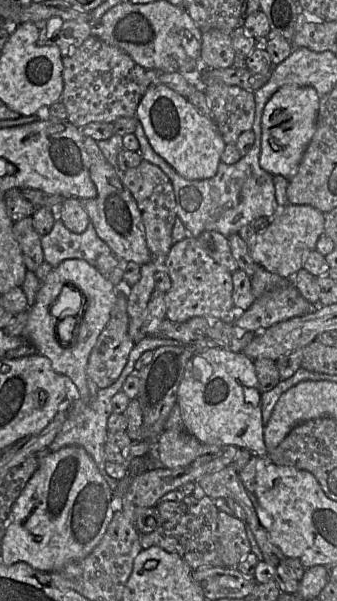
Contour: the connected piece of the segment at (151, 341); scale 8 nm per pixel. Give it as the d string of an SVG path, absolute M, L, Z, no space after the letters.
M144 336L132 348L128 361L119 376L119 378L109 387L99 389L96 398L89 402L84 402L78 398L78 390L70 383L70 400L63 406L62 410L66 411L66 420L60 432L57 434L54 441L50 444L48 449L51 452L58 451L66 446L79 446L82 447L93 459L99 472L103 477L106 477L103 466L106 463L105 443L108 435L108 418L113 412L112 398L122 390L126 378L131 374L138 374L135 372L135 363L137 359L147 350L155 351L157 348L166 345L174 345L178 342L168 338L158 336Z

